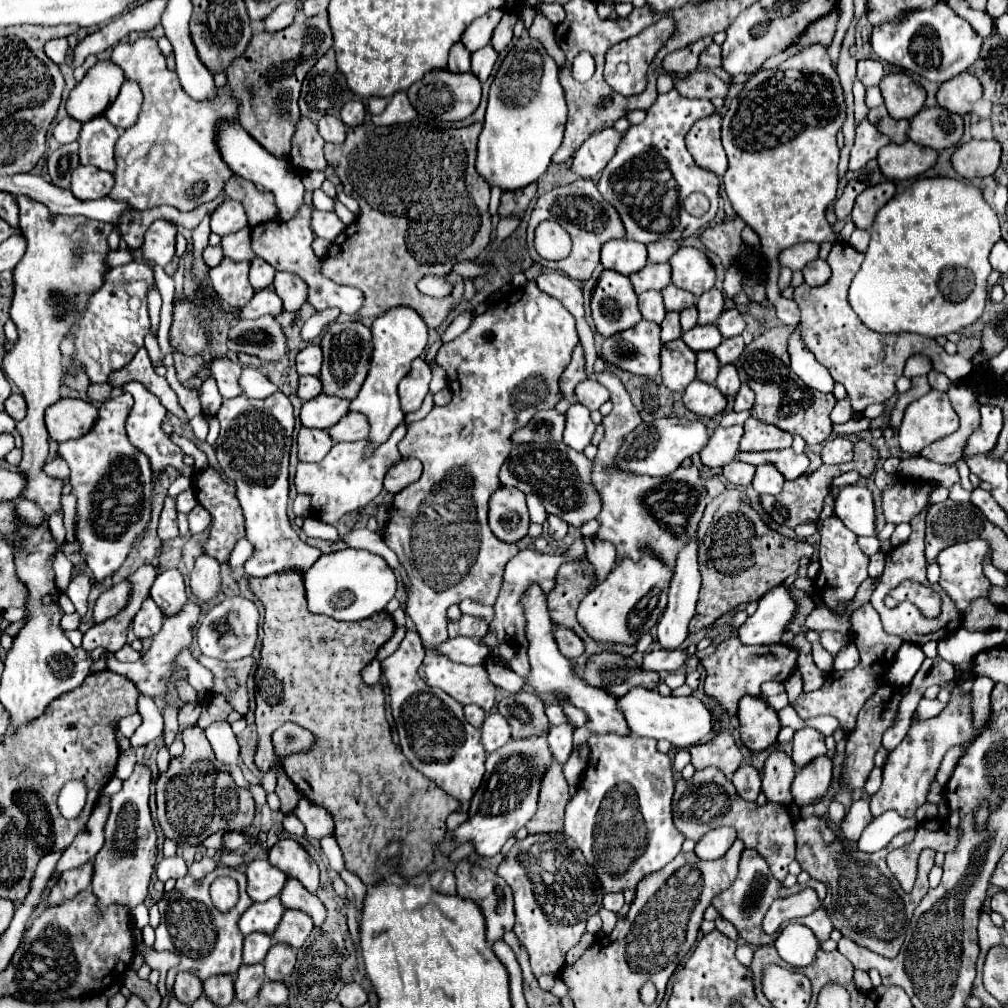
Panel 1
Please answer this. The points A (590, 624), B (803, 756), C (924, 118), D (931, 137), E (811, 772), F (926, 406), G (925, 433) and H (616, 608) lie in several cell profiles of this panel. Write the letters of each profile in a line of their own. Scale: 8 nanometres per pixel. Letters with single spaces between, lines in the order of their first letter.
A H
B
C D
E
F G

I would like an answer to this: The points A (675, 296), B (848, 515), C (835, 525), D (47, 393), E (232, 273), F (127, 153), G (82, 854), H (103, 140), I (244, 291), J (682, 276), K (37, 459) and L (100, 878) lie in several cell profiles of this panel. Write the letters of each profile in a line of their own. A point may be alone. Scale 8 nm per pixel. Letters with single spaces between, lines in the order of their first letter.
A
B
C
D K
E I
F
G
H
J
L

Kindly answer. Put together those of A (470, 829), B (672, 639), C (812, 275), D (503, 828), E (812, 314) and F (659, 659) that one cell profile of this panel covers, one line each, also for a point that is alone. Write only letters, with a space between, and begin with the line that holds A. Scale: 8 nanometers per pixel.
A D
B
C
E
F

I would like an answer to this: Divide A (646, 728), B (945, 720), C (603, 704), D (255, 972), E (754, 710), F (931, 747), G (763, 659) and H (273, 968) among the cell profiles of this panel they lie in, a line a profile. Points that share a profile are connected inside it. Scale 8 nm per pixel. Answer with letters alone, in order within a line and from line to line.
A
B F
C
D
E
G
H

